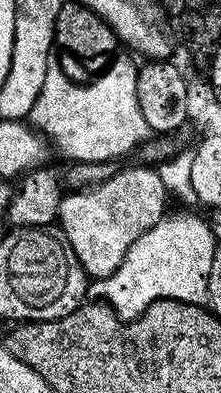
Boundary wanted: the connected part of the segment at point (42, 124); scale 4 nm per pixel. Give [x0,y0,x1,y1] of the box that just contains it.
[27,56,151,162]

